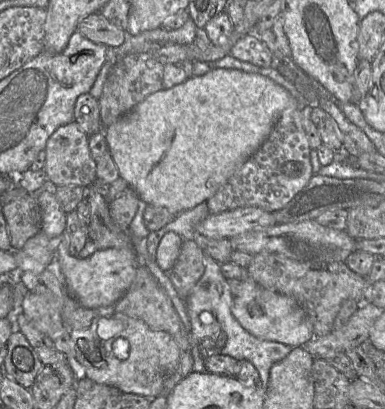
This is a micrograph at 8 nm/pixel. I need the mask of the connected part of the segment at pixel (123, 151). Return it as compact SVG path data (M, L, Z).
M212 68L205 75L192 76L169 89L162 89L150 94L108 127L105 130L105 136L110 154L118 167L120 177L137 193L140 200L148 205L167 208L174 215L178 215L194 208L198 204L207 202L207 200L227 182L235 171L261 147L270 135L283 111L296 108L300 108L300 102L293 97L288 90L266 76L237 69Z

